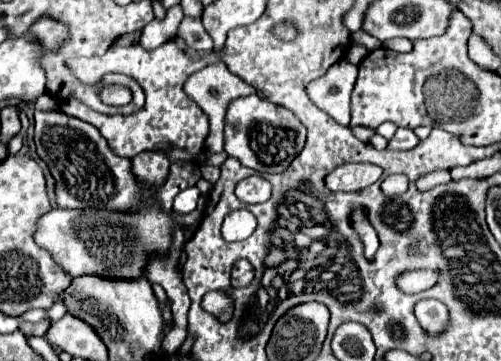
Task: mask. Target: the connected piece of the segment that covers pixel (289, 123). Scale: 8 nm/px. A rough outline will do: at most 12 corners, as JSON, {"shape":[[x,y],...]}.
{"shape":[[256,94],[226,108],[224,152],[260,174],[288,170],[306,128]]}

